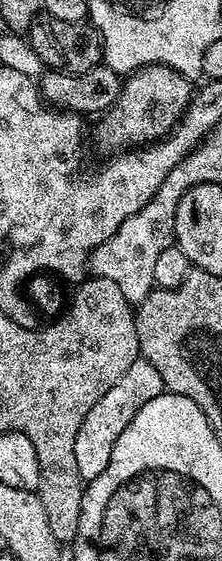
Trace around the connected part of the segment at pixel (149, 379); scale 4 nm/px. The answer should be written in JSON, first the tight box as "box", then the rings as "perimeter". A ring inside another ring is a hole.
{"box":[76,356,167,483],"perimeter":[[[139,356],[128,372],[92,404],[88,411],[88,416],[84,416],[84,424],[80,424],[80,432],[76,432],[76,468],[80,468],[80,476],[83,483],[96,480],[104,468],[108,468],[108,460],[112,460],[112,448],[116,448],[116,440],[120,440],[120,432],[132,424],[132,416],[148,404],[148,400],[156,400],[156,396],[167,393],[164,380],[160,380],[160,372],[156,372],[153,364],[148,364],[148,360]]]}

